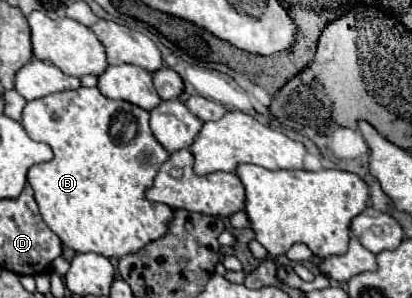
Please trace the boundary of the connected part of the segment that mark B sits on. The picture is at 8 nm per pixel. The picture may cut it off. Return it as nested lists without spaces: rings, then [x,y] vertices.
[[[81,87],[29,101],[23,109],[21,125],[33,141],[43,141],[53,149],[49,163],[37,163],[29,169],[27,183],[33,187],[43,221],[61,243],[77,253],[93,251],[103,257],[123,257],[167,233],[173,209],[145,197],[145,189],[153,185],[159,167],[169,159],[169,153],[151,133],[149,111],[127,101],[107,99],[95,87]]]

